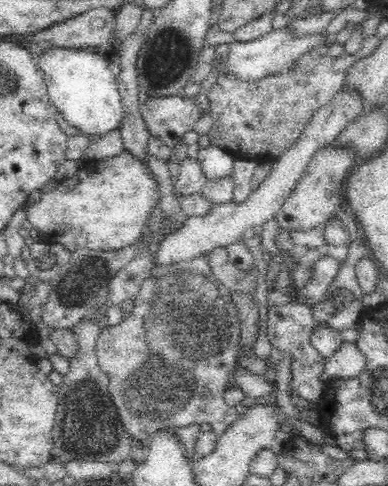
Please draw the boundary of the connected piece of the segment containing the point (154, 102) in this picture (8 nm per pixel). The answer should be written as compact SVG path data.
M182 95L152 96L140 105L140 114L151 136L174 148L193 130L201 116L193 99Z

